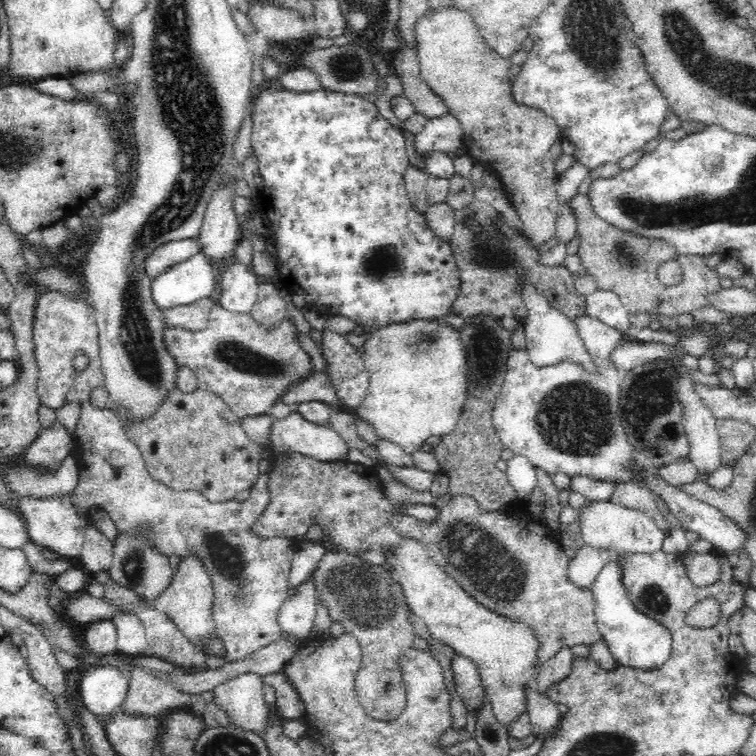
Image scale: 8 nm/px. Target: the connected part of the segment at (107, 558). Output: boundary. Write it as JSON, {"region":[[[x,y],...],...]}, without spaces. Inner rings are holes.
{"region":[[[86,528],[84,530],[84,548],[80,552],[80,564],[92,574],[98,572],[110,572],[114,564],[114,546],[108,542],[108,538],[96,528]]]}

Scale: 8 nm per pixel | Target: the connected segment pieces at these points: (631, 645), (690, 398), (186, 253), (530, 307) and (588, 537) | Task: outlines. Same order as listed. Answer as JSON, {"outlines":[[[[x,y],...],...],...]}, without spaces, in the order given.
{"outlines":[[[[612,558],[598,574],[592,594],[596,600],[596,622],[598,632],[602,634],[602,642],[608,644],[608,650],[616,662],[618,668],[630,668],[630,670],[656,670],[662,664],[666,664],[672,656],[674,638],[672,632],[660,624],[658,620],[638,612],[638,608],[628,598],[624,584],[622,584],[622,572],[618,572],[616,558]]],[[[680,376],[680,390],[678,398],[682,400],[684,408],[684,426],[690,440],[690,460],[698,468],[698,476],[714,476],[722,466],[722,444],[716,428],[716,416],[710,408],[698,398],[696,384]]],[[[178,240],[178,242],[162,244],[144,262],[144,272],[148,274],[150,280],[154,280],[156,276],[162,276],[170,268],[194,258],[200,252],[202,246],[198,244],[198,240]]],[[[534,286],[524,288],[522,300],[524,300],[526,312],[528,312],[528,318],[522,320],[524,322],[524,334],[526,334],[526,350],[528,350],[530,360],[532,360],[534,366],[548,368],[548,366],[556,366],[560,362],[574,362],[574,364],[582,366],[586,372],[590,372],[590,374],[600,372],[598,366],[594,364],[592,356],[588,354],[584,342],[580,340],[580,332],[576,328],[578,320],[570,320],[558,308],[550,306],[548,298],[542,296]]],[[[596,500],[586,504],[586,508],[578,514],[582,536],[586,546],[596,550],[608,550],[618,554],[652,554],[662,550],[666,534],[656,526],[652,516],[642,514],[638,510],[630,510],[626,506],[616,506],[614,502]]]]}

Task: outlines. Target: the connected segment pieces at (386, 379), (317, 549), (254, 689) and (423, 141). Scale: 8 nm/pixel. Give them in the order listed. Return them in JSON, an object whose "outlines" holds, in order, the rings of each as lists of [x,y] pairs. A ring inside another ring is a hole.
{"outlines":[[[[416,318],[412,322],[398,322],[394,326],[368,332],[362,356],[370,372],[370,388],[356,412],[366,422],[374,424],[380,440],[390,440],[408,454],[424,450],[424,442],[430,436],[442,438],[450,434],[462,416],[468,394],[468,356],[464,344],[462,330],[444,328],[440,326],[440,320]]],[[[308,538],[304,542],[298,542],[298,546],[300,548],[298,548],[298,552],[294,554],[294,560],[292,560],[288,590],[296,590],[300,584],[304,584],[316,572],[322,556],[326,554],[322,544],[316,544]]],[[[256,672],[242,674],[216,686],[216,706],[226,710],[232,726],[244,732],[264,734],[268,724],[268,706],[264,704],[264,678]]],[[[450,112],[428,120],[424,130],[414,136],[416,138],[416,152],[420,156],[428,156],[430,152],[444,152],[450,158],[458,158],[456,148],[460,146],[462,140],[462,124],[456,116],[452,116]]]]}

